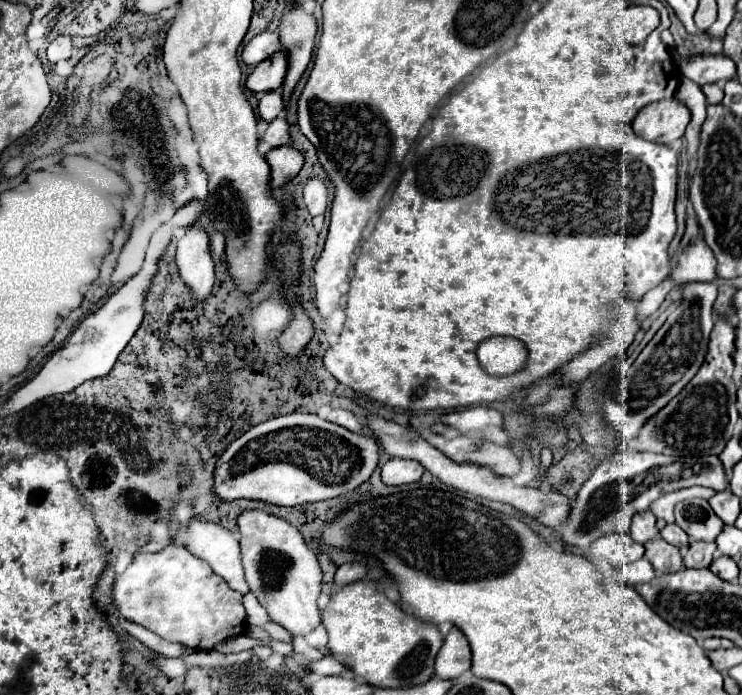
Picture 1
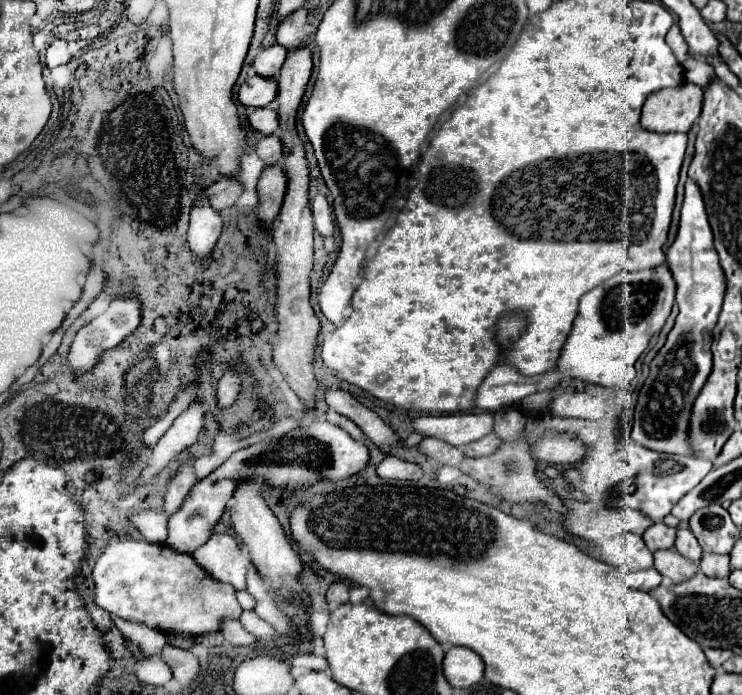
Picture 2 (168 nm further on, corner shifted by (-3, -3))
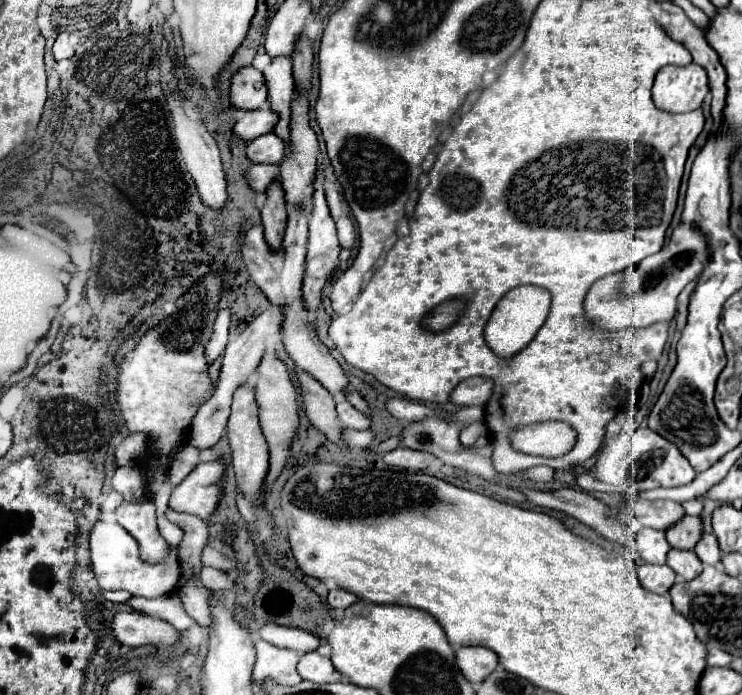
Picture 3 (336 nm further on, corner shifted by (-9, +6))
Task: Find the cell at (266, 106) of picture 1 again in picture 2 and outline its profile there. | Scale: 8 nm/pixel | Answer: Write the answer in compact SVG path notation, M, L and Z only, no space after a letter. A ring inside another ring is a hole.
M256 108L248 114L248 124L254 132L262 136L270 136L278 130L278 114L270 108Z

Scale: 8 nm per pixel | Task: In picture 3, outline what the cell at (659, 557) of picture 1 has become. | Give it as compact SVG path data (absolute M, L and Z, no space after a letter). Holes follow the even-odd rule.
M670 549L666 563L682 581L690 581L702 573L702 561L692 549Z

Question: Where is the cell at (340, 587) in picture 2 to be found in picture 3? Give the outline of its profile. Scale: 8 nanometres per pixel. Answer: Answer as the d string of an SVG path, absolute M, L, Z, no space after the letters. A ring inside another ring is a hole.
M336 587L336 589L332 589L332 591L328 593L328 603L330 603L330 607L334 607L334 609L348 607L348 605L352 605L356 599L358 599L358 597L356 597L354 593L350 593L350 591L346 591L346 589L340 589L340 587Z

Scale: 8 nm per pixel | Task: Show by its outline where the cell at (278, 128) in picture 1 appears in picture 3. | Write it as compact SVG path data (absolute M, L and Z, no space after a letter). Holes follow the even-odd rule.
M266 133L248 143L246 155L252 163L274 163L278 165L286 155L286 143L276 133Z

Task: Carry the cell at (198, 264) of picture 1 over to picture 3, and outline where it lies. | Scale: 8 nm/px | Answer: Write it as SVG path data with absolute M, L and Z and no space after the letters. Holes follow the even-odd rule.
M176 105L172 109L172 117L174 117L174 135L180 147L180 153L184 157L184 163L196 183L198 195L202 199L202 203L212 209L212 211L222 211L226 201L228 201L228 193L226 193L226 179L224 179L224 169L220 163L220 153L216 147L214 137L206 131L204 123L192 115L188 115L184 105Z

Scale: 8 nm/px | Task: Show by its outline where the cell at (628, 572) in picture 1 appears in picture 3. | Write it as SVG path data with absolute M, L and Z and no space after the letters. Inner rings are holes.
M644 563L644 565L638 567L638 579L640 579L644 589L658 593L658 595L664 595L664 593L668 593L670 585L674 585L676 575L674 575L674 571L670 571L668 565Z

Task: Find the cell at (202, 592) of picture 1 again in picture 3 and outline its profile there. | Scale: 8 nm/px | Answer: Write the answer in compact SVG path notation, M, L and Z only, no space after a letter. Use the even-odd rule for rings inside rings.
M98 521L90 533L90 551L92 551L92 569L100 589L104 591L130 591L136 597L164 597L178 589L180 583L180 561L176 547L168 549L168 555L162 563L144 563L140 559L138 541L114 521Z

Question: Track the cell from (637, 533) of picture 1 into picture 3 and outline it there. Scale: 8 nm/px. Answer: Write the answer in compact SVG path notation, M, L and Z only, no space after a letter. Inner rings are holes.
M682 517L678 523L666 529L666 539L674 549L694 549L702 533L700 517Z

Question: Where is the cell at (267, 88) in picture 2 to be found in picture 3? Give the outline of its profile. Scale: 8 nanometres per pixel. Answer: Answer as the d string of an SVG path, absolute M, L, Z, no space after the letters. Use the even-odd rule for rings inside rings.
M242 67L232 77L232 91L230 101L238 109L258 109L268 99L268 87L264 75L254 67Z

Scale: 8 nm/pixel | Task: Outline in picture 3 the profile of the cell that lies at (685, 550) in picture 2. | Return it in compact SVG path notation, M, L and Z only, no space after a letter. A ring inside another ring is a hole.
M702 533L694 551L696 551L698 559L706 565L718 565L720 563L720 547L718 547L716 537L710 535L710 533Z

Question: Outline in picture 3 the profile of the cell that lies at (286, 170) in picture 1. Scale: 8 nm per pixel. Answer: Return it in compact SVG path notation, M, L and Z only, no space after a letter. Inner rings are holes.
M278 179L266 189L266 203L262 207L262 227L266 241L270 241L270 247L280 247L286 227L286 201Z

